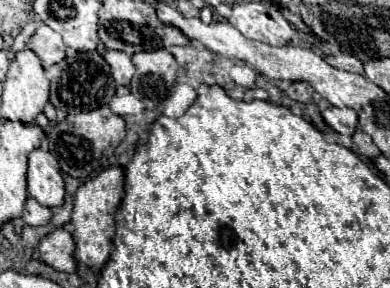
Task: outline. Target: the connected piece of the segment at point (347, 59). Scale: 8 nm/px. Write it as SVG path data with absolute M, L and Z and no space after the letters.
M338 54L338 56L324 56L324 60L338 68L338 70L346 70L346 72L354 72L354 74L362 74L364 68L362 68L362 62L350 54Z

